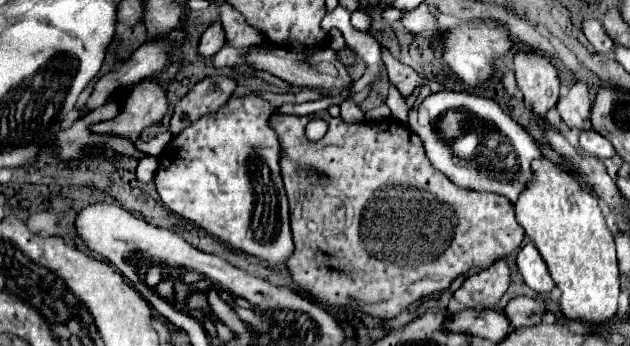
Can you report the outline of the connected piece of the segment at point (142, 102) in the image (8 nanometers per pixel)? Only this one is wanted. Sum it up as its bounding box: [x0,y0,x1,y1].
[91,78,169,156]

